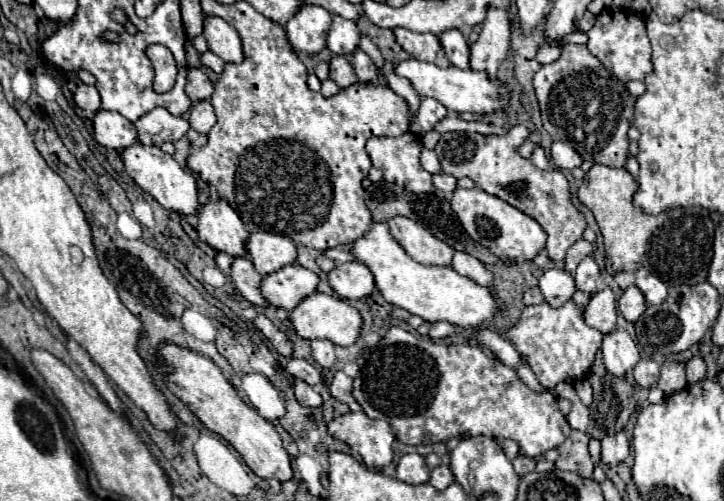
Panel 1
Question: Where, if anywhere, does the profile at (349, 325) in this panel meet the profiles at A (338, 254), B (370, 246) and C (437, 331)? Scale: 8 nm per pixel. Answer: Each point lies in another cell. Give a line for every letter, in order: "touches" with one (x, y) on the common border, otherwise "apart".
A: apart
B: apart
C: apart

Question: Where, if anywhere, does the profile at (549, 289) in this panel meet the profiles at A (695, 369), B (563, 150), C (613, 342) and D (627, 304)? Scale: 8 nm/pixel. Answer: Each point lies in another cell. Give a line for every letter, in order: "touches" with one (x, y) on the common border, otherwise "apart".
A: apart
B: apart
C: apart
D: apart

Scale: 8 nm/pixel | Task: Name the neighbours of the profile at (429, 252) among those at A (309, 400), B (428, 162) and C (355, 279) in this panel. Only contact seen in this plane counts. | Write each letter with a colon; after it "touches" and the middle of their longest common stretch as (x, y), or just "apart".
A: apart
B: apart
C: apart

